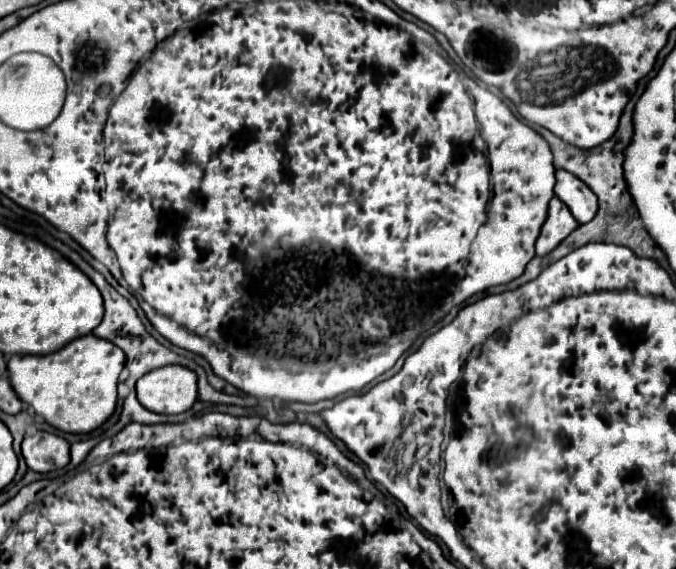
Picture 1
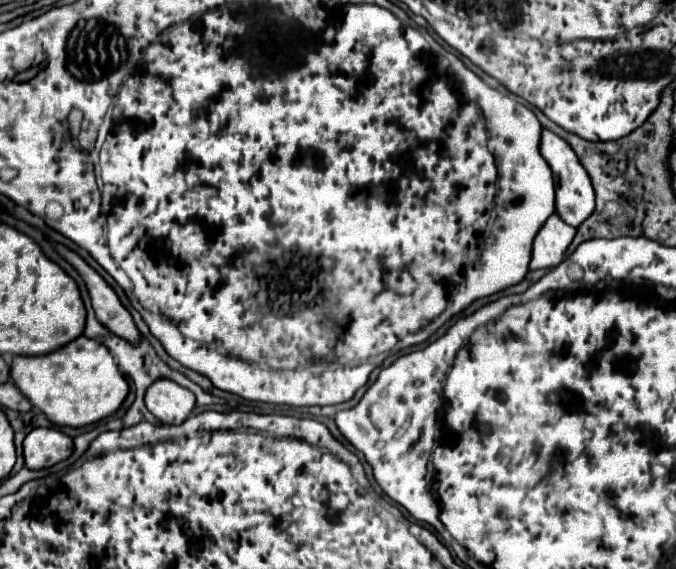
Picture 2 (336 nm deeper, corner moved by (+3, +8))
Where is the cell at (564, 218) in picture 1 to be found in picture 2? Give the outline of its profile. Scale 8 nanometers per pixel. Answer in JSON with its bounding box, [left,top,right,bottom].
[530,212,576,270]

